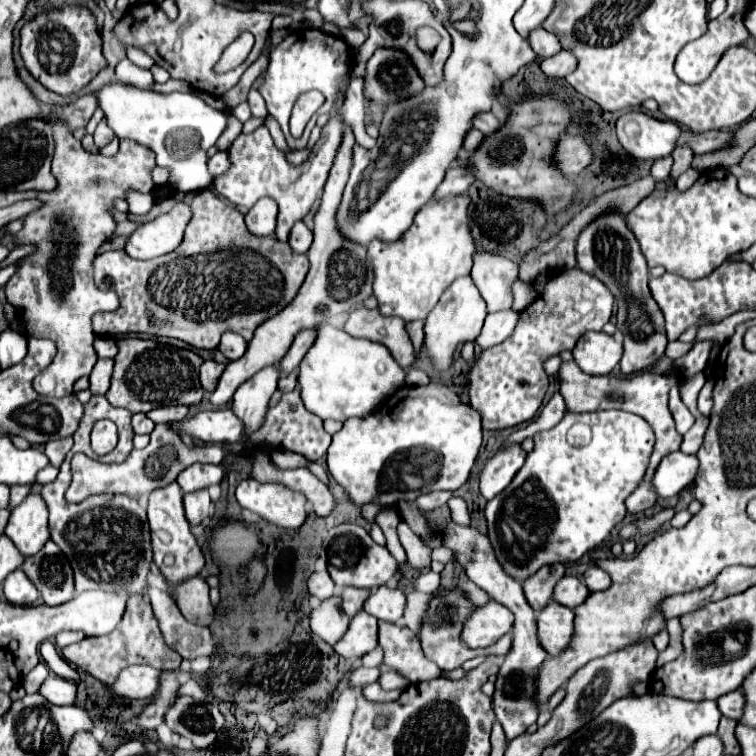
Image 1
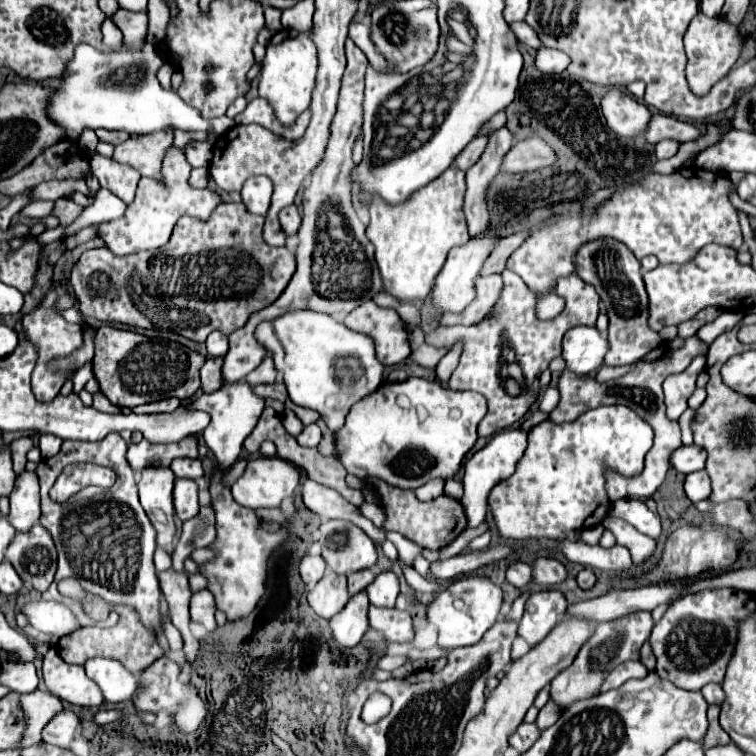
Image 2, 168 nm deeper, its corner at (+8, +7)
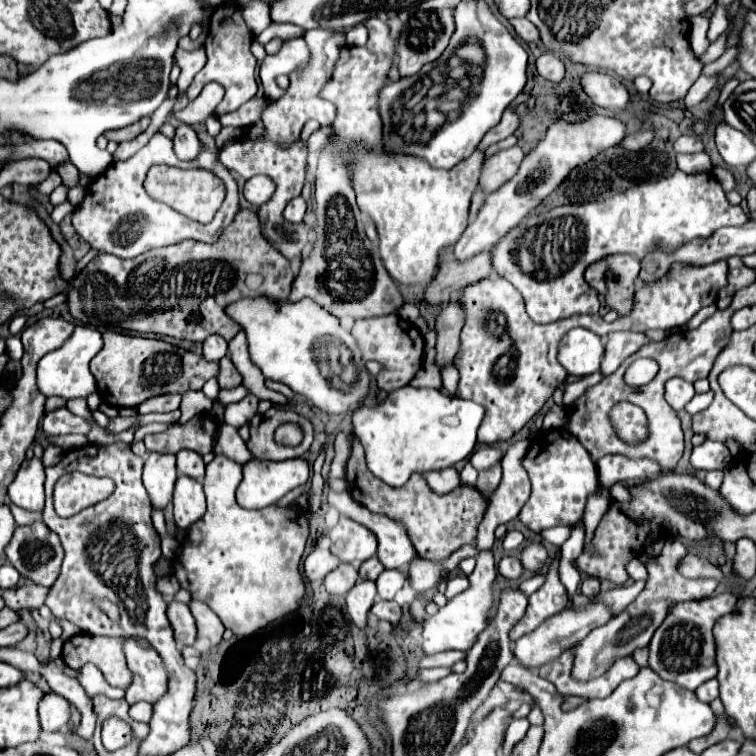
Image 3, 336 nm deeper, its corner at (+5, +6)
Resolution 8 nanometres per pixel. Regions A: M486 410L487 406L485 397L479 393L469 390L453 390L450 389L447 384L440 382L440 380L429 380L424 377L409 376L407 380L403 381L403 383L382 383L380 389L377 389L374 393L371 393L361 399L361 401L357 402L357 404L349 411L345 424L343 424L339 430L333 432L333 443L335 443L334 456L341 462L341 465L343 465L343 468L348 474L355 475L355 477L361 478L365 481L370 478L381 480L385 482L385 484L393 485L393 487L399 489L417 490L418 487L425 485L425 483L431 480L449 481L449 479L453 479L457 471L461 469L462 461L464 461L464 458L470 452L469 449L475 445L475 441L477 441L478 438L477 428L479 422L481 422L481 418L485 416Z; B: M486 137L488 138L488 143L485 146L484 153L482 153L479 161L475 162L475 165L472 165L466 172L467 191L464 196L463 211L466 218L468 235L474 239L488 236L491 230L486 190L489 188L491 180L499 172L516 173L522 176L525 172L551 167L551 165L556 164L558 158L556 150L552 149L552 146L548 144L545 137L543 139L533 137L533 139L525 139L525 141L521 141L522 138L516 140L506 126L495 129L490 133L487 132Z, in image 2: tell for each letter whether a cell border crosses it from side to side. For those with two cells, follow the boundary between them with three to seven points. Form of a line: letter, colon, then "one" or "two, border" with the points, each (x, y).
A: one
B: two, border (516, 140), (502, 158), (502, 170)

